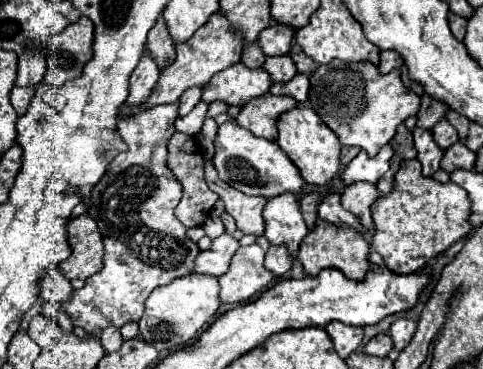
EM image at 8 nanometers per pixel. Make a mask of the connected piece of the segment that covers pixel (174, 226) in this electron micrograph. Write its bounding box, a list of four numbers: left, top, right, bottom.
[62,102,200,336]

